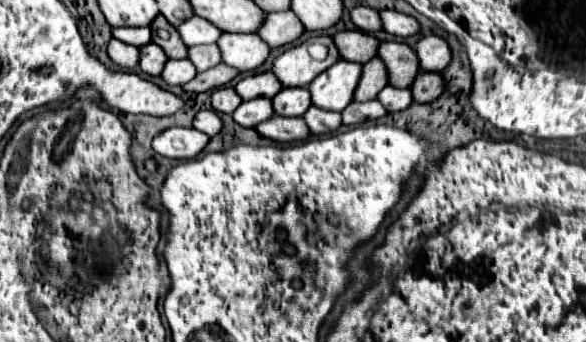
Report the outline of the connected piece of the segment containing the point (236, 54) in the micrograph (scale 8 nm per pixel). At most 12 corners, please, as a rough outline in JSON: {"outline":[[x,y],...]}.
{"outline":[[223,34],[221,60],[239,72],[259,68],[269,46],[257,34]]}

